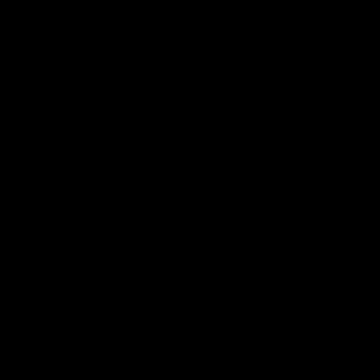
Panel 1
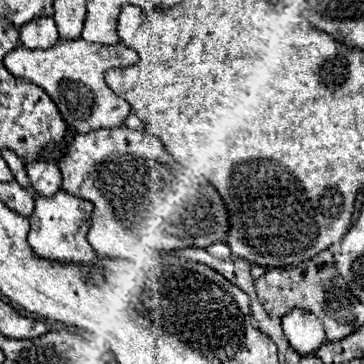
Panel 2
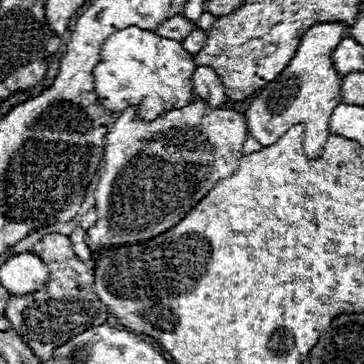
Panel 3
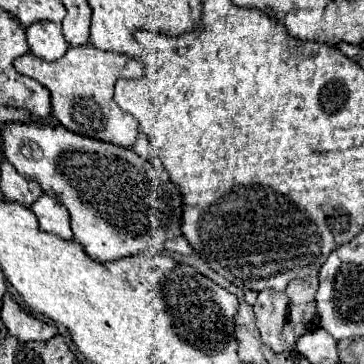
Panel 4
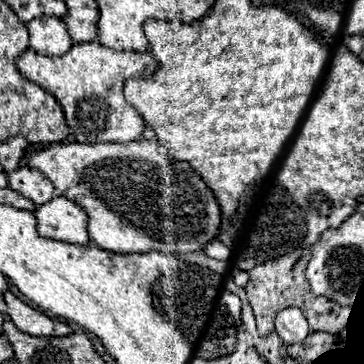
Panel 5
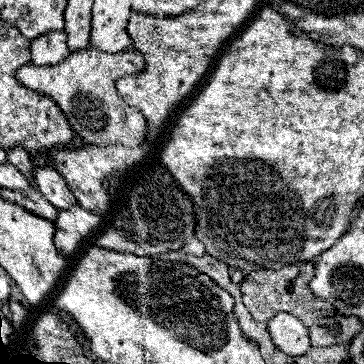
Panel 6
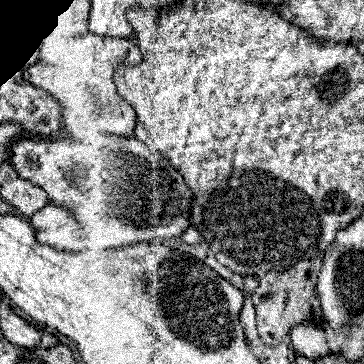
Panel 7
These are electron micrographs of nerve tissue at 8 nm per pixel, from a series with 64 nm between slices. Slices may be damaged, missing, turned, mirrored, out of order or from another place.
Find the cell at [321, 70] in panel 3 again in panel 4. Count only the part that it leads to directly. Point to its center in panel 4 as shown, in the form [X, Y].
[81, 84]

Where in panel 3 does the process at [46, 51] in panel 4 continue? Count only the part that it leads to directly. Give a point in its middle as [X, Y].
[348, 57]

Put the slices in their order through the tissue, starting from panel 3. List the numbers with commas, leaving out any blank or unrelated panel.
3, 2, 6, 5, 7, 4

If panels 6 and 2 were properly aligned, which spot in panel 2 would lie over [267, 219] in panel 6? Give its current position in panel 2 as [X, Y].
[283, 217]

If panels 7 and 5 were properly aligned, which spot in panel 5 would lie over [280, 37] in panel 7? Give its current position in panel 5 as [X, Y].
[299, 47]

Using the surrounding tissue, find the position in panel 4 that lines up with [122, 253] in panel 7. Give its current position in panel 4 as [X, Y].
[124, 262]

